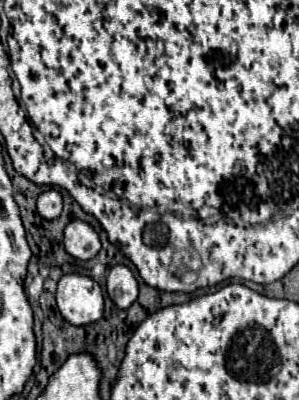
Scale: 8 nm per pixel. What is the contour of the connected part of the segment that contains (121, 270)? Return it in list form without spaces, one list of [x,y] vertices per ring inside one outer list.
[[[119,264],[109,270],[107,294],[115,302],[115,306],[121,310],[129,308],[137,300],[137,278],[133,276],[133,272],[127,266]]]

